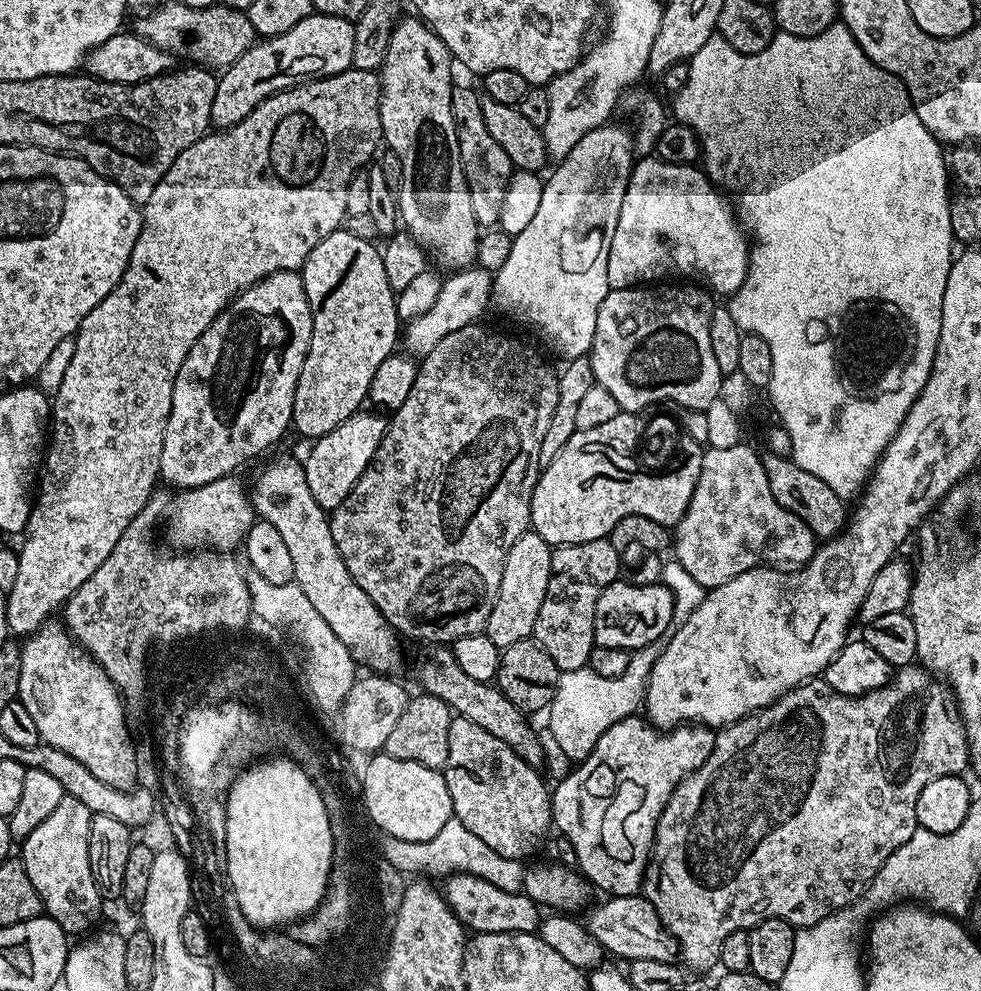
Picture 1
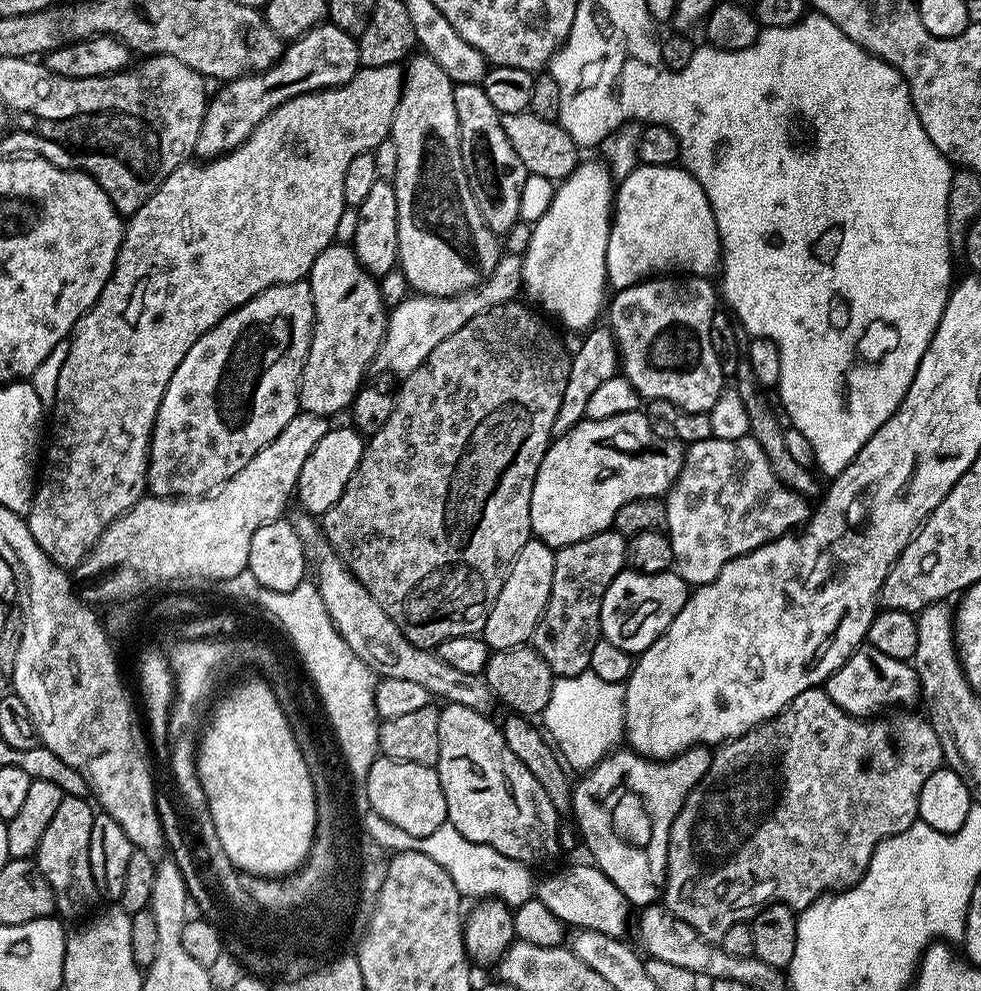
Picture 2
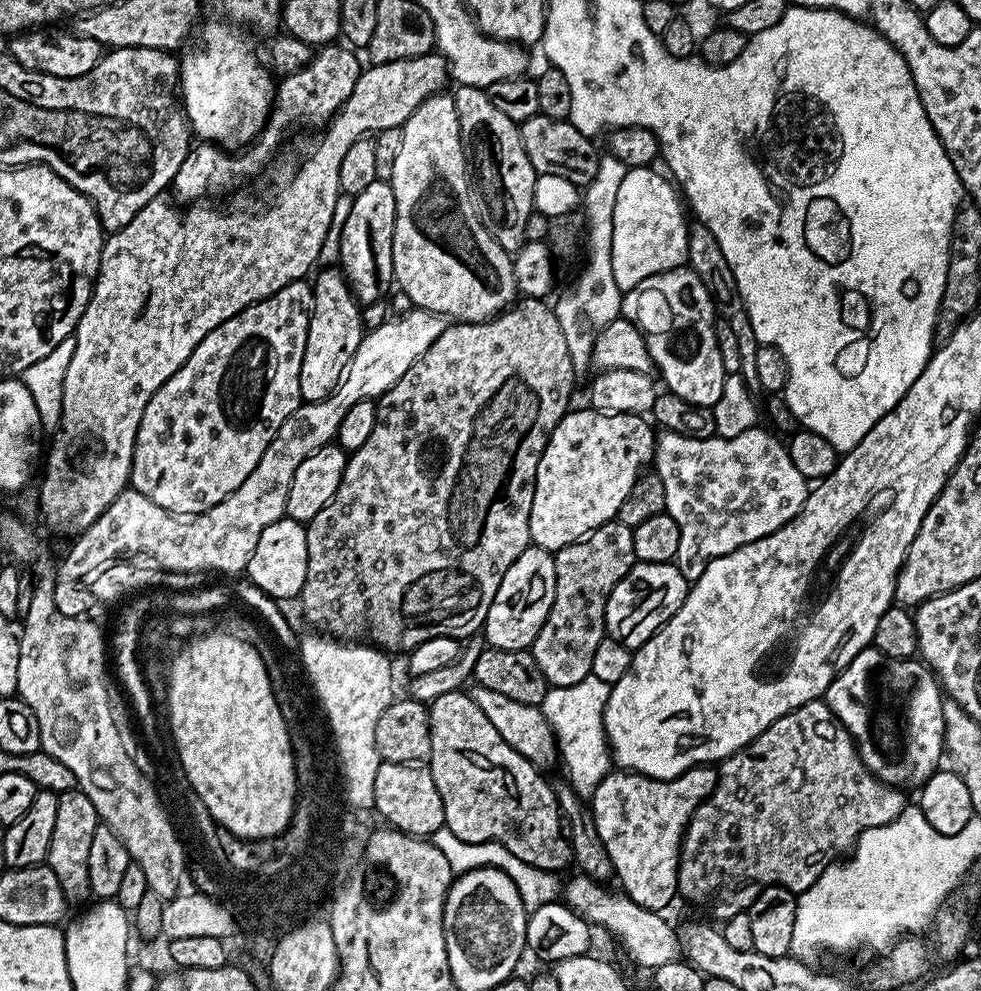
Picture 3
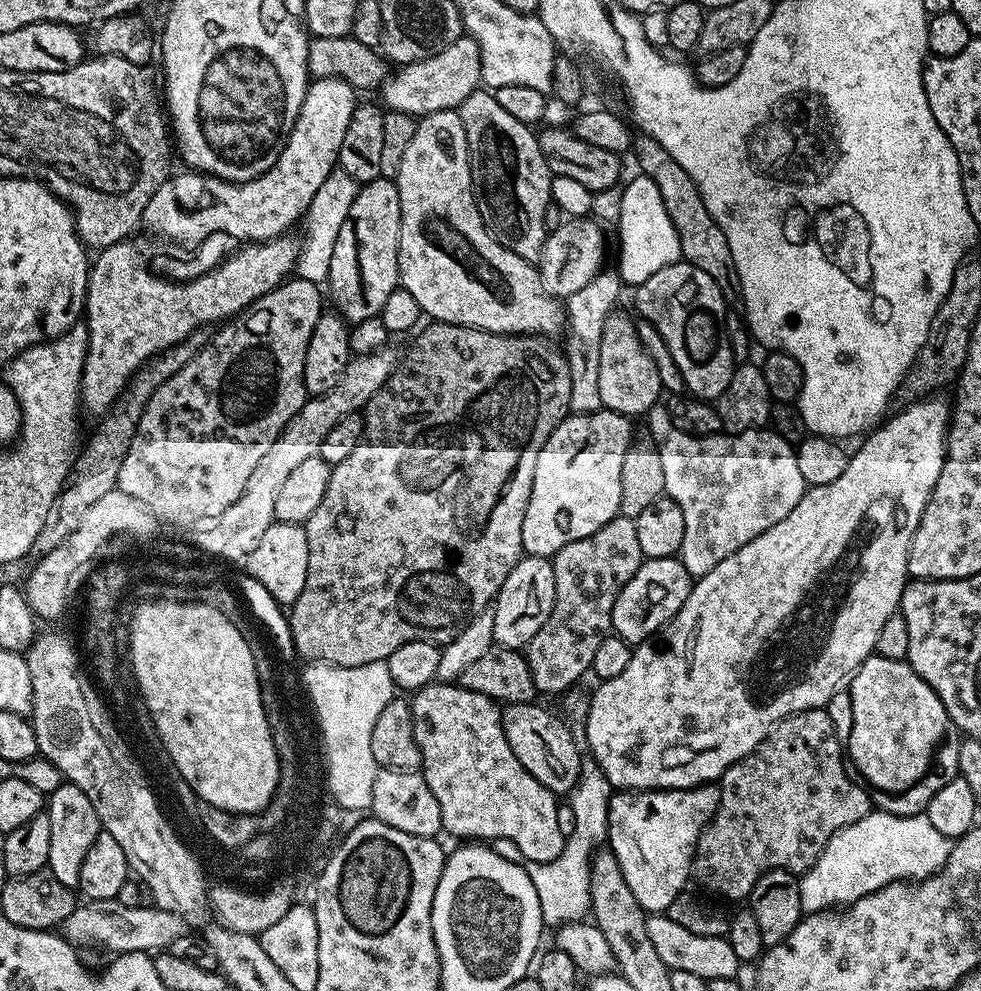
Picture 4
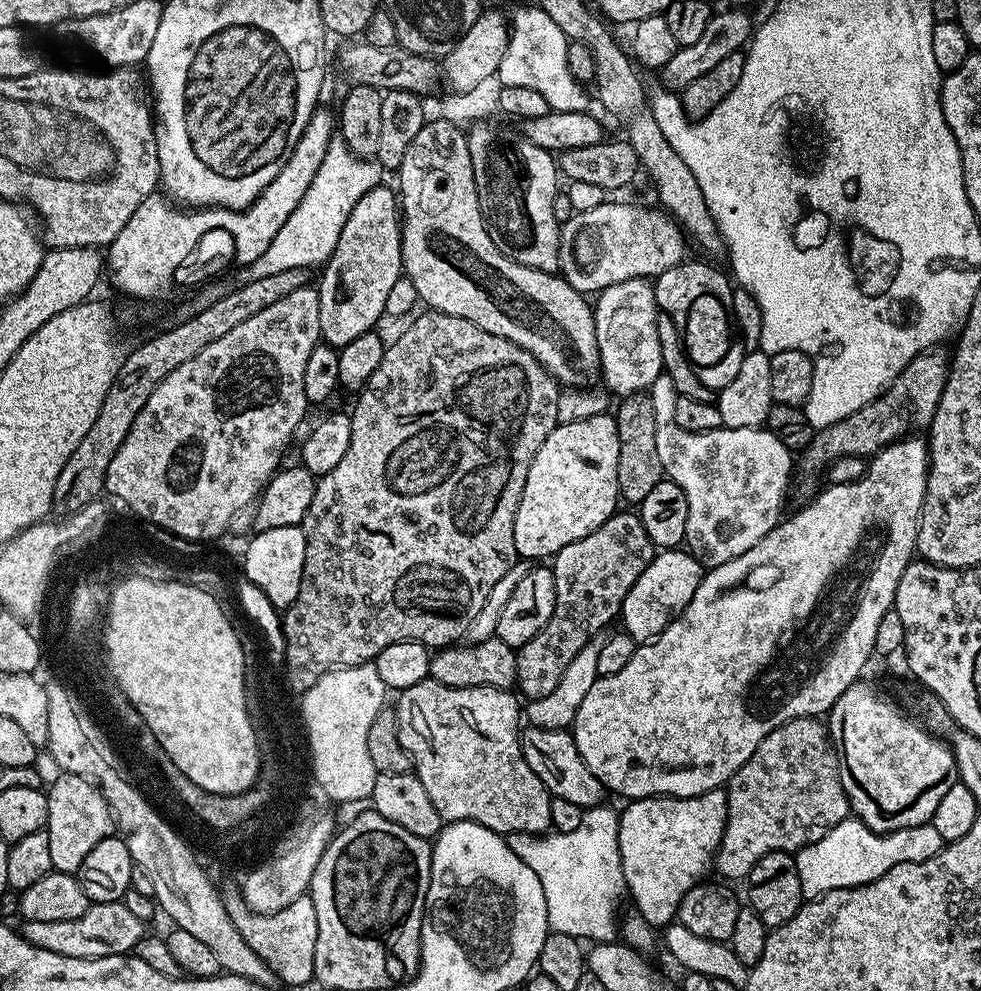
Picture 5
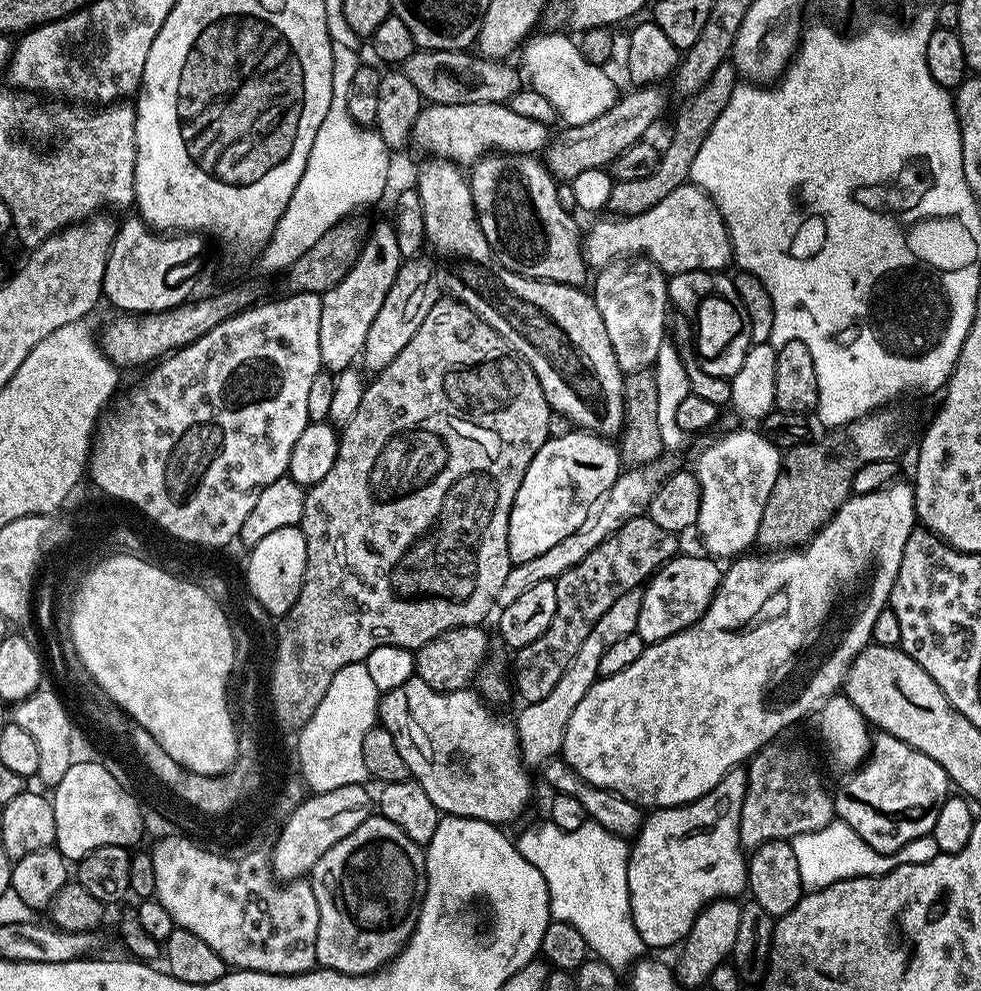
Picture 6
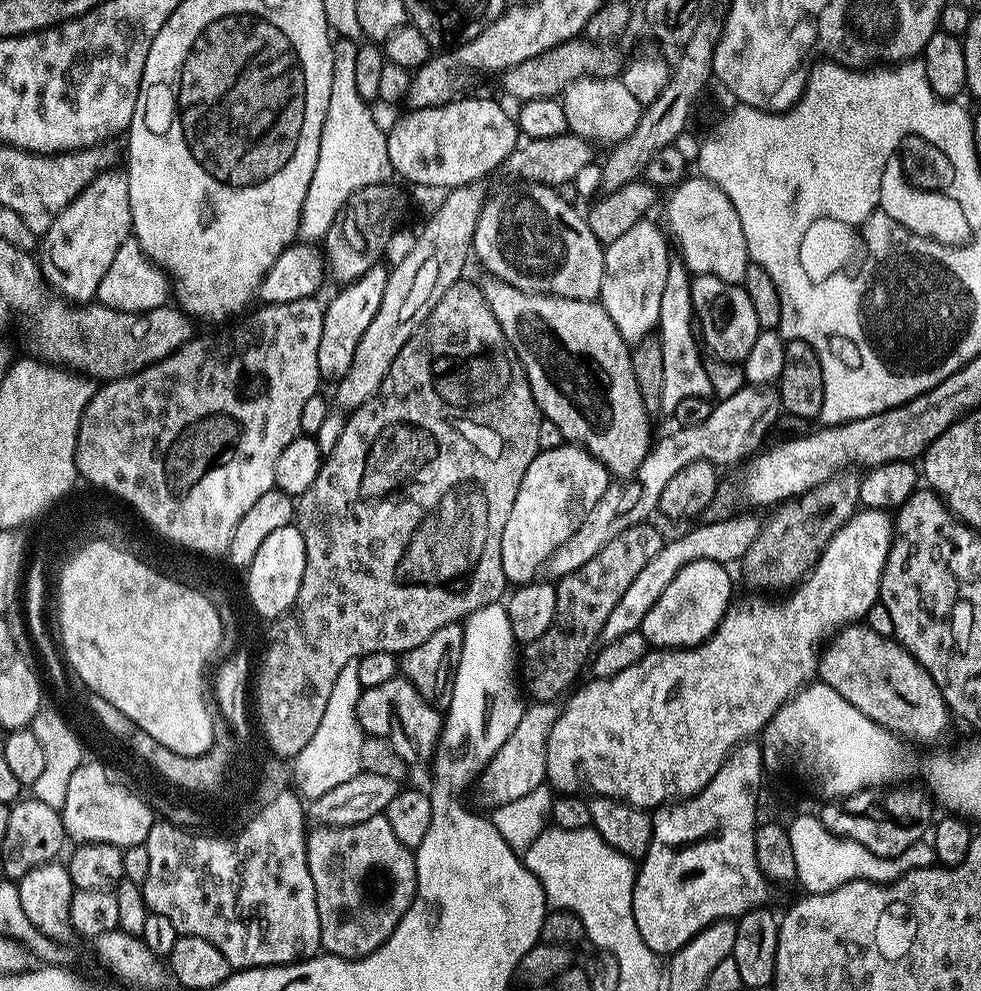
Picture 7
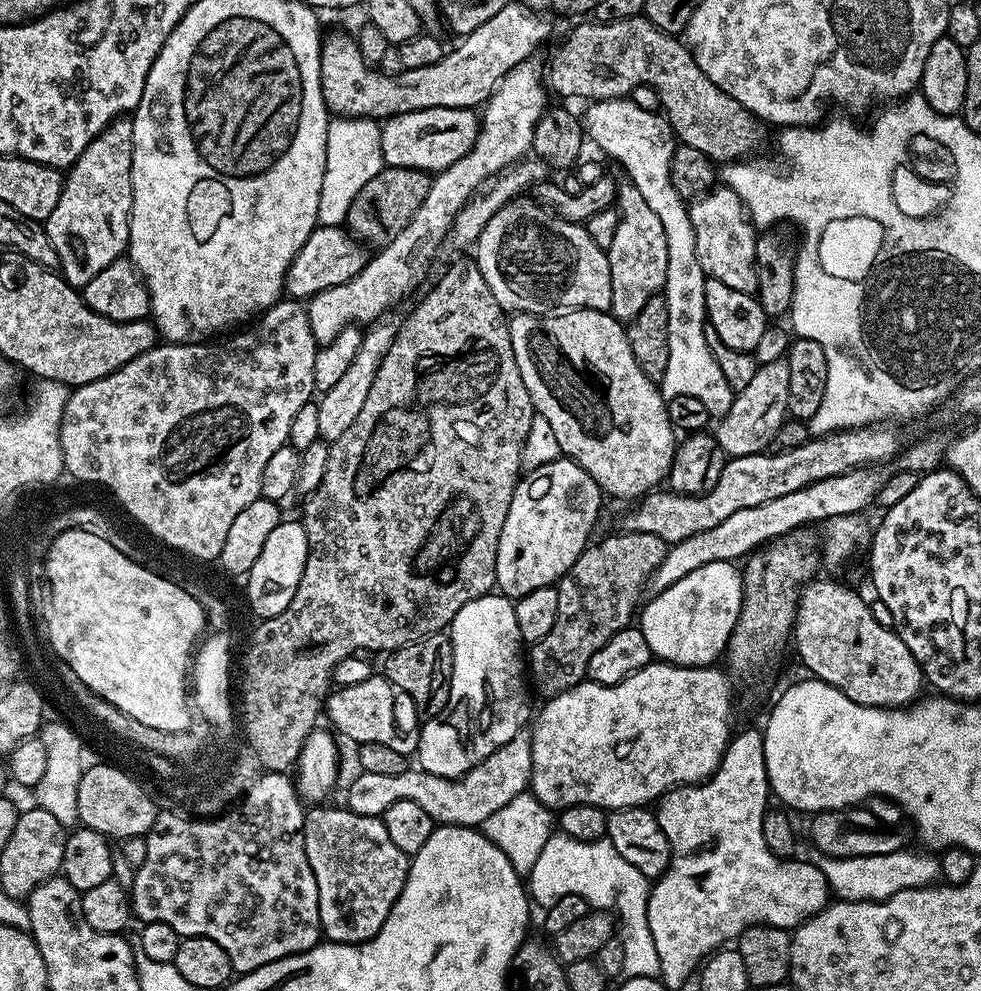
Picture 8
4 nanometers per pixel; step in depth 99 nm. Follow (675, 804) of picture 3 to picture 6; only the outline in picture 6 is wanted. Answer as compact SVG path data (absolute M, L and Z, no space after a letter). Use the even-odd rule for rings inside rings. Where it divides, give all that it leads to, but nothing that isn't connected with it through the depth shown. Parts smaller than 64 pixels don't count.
M743 767L732 768L702 798L681 804L679 808L657 808L643 817L640 832L630 844L628 889L634 926L645 949L672 948L685 941L699 912L713 900L736 898L748 887L748 862L740 846L742 802L746 798L748 774Z

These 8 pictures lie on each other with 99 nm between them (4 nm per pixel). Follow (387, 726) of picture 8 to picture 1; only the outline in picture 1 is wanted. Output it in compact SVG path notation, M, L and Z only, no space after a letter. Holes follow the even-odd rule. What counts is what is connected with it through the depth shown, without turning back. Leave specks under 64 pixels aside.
M456 716L450 722L450 750L444 763L444 781L450 790L452 815L482 838L490 850L498 850L511 860L528 856L544 840L553 827L552 797L541 773L530 767L494 734L474 726L466 718Z

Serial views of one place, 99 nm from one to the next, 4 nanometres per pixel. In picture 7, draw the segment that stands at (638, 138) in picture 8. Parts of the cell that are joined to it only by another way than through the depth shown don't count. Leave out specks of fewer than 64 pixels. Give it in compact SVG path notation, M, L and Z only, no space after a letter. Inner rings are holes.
M585 76L582 80L575 80L569 84L562 93L562 103L566 110L566 120L568 129L573 136L582 136L592 142L601 140L607 146L615 146L624 140L636 127L640 121L640 113L642 106L638 102L638 98L632 97L626 91L623 79L616 78L597 78L595 76ZM672 262L668 265L666 287L662 289L662 310L660 311L658 325L658 339L662 346L662 356L676 356L676 360L688 360L688 366L665 367L659 411L661 413L674 414L677 410L678 402L682 402L682 398L687 396L711 397L713 395L712 380L708 377L707 367L704 364L692 366L692 360L702 356L702 348L698 343L697 333L694 331L692 276L683 263L680 262Z

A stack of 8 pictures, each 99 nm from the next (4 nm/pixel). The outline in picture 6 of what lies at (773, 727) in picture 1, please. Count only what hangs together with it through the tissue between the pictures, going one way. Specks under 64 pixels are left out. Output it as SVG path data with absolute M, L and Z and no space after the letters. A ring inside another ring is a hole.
M773 742L747 761L748 785L742 802L740 846L751 850L767 840L791 842L798 834L822 830L836 816L833 793L824 785L816 760L796 744Z

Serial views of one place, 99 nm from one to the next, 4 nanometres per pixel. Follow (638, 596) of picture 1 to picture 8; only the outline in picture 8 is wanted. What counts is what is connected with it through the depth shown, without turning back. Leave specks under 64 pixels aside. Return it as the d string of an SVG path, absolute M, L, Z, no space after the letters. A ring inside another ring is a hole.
M731 560L706 562L706 566L698 566L698 570L690 570L686 578L678 578L674 586L655 593L638 616L638 627L646 634L653 657L687 668L715 665L716 659L725 655L728 639L738 622L743 593L741 569Z

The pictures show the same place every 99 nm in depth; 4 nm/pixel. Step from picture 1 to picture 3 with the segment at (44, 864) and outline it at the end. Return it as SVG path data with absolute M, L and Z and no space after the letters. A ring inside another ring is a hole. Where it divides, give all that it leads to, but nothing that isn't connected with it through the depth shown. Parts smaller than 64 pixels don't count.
M79 790L59 793L58 814L54 814L54 838L50 838L50 850L46 863L54 870L58 883L62 886L62 894L69 905L76 906L84 899L92 896L90 890L90 842L94 839L94 830L101 824L100 815L94 810L94 802L86 798Z

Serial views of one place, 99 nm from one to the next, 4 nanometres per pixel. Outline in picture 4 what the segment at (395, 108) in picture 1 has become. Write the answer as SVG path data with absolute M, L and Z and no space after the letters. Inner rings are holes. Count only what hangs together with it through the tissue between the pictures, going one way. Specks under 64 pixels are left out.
M442 110L419 117L414 139L402 154L402 166L395 176L400 199L399 287L410 292L425 317L441 324L465 324L483 332L556 338L566 328L565 305L543 284L535 263L523 260L496 241L480 217L472 191L472 167L468 164L466 130L459 111Z

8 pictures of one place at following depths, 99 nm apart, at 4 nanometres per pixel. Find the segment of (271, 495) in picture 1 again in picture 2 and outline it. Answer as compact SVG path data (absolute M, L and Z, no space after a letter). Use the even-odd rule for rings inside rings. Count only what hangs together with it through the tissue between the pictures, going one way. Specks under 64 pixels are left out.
M311 514L299 515L291 517L292 526L298 538L305 544L304 559L310 565L311 575L312 572L316 575L312 576L321 594L322 605L325 606L336 631L354 654L376 673L377 677L385 680L403 678L418 682L418 686L426 686L426 690L433 697L445 696L443 699L449 704L461 704L470 706L475 712L491 713L494 697L483 675L475 676L465 674L462 670L454 670L454 666L446 666L446 662L442 662L442 658L435 651L411 644L402 634L400 627L388 617L386 610L382 610L382 606L374 602L370 590L357 582L342 562L342 558L328 545L317 517Z

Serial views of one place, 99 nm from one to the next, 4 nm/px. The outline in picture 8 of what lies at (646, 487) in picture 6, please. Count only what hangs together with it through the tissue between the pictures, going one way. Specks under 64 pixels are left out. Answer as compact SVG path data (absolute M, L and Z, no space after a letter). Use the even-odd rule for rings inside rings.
M787 359L766 362L757 367L754 378L741 392L735 393L732 405L726 415L719 417L720 424L714 429L718 446L722 446L725 457L749 456L765 451L771 445L778 426L789 419L790 366Z

